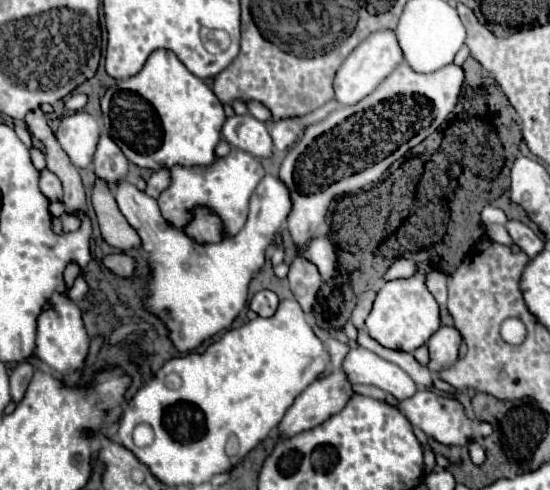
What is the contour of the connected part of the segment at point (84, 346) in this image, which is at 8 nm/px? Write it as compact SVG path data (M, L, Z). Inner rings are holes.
M54 294L50 298L50 306L44 308L38 316L38 332L36 332L36 356L46 362L52 370L64 374L68 370L76 370L84 364L88 354L88 334L82 324L80 308L64 294Z

